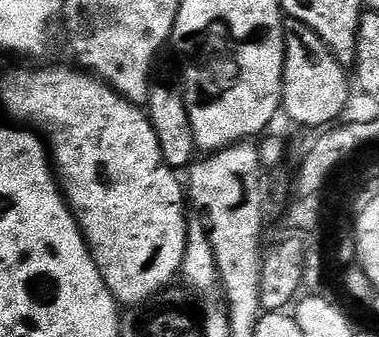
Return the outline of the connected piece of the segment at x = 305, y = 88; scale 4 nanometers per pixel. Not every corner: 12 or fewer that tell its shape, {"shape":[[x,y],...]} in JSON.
{"shape":[[286,18],[283,115],[328,128],[350,76],[307,25]]}

